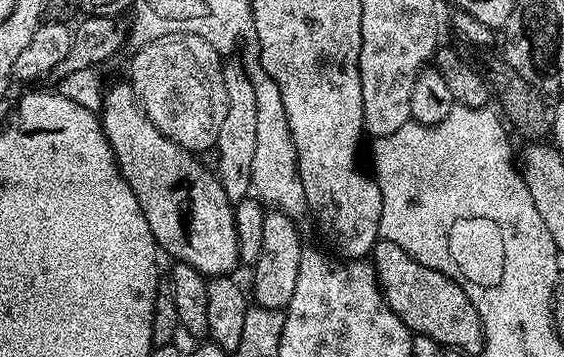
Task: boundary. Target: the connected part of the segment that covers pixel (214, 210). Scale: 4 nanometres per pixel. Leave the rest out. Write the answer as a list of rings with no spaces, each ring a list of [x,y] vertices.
[[[131,83],[116,84],[113,88],[111,85],[105,91],[102,123],[122,178],[126,178],[130,190],[134,190],[134,198],[138,198],[142,214],[146,214],[146,222],[150,225],[150,234],[154,234],[157,249],[161,253],[169,252],[173,261],[194,266],[194,270],[201,272],[205,278],[235,273],[235,268],[240,264],[240,255],[238,234],[234,230],[234,204],[226,198],[226,190],[222,190],[216,174],[207,169],[193,153],[160,133],[158,126],[150,122],[150,118],[136,103]]]

